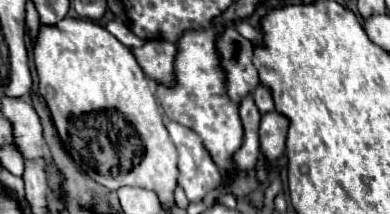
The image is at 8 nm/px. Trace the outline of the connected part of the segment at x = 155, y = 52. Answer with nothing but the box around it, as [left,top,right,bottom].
[130,40,178,88]

